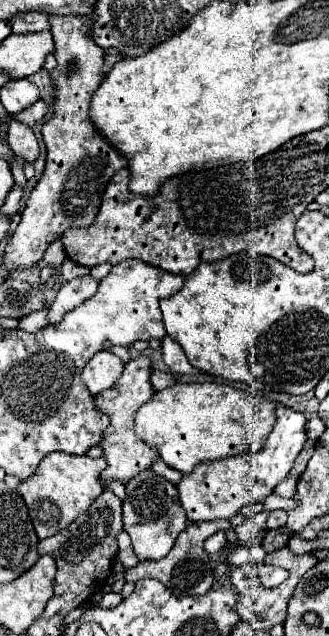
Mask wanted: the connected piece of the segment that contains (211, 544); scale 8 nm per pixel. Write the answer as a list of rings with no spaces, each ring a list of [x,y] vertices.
[[[223,530],[216,532],[210,536],[204,543],[204,549],[207,553],[214,553],[219,551],[227,544],[227,537]]]

